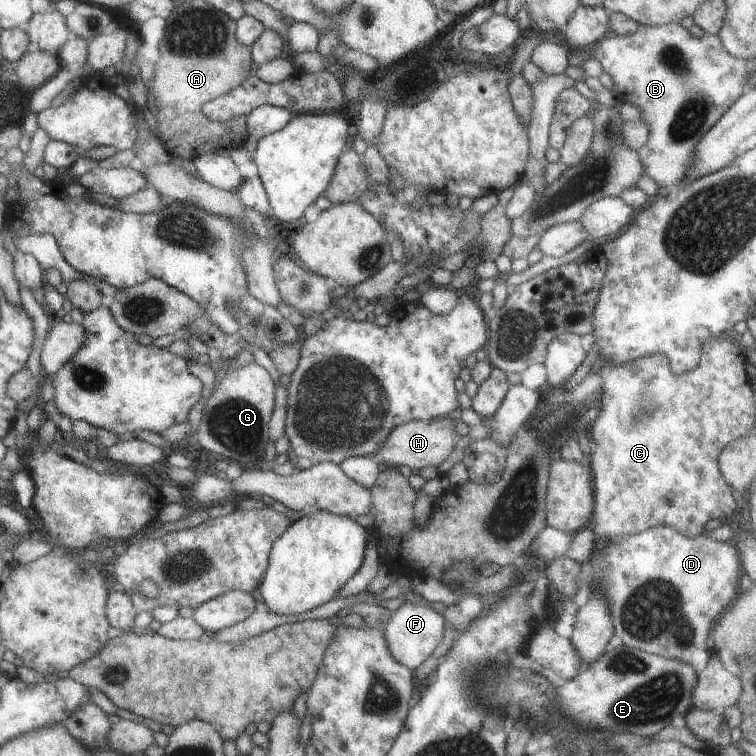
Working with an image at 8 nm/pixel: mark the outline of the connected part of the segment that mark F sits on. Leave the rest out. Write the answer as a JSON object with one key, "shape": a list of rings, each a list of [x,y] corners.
{"shape":[[[403,600],[394,603],[392,617],[386,622],[384,640],[388,644],[388,652],[392,658],[414,671],[433,654],[443,640],[444,618],[428,606],[428,604],[412,604]]]}

